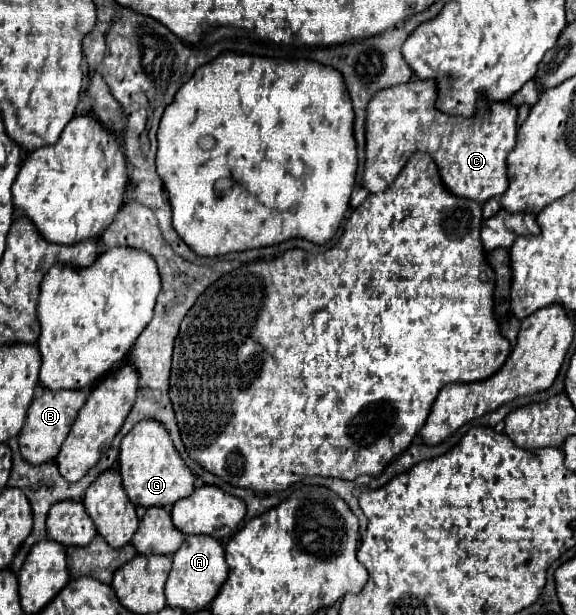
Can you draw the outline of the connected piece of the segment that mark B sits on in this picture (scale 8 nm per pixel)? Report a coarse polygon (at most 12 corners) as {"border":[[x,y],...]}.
{"border":[[84,391],[36,393],[18,435],[30,465],[56,459]]}

